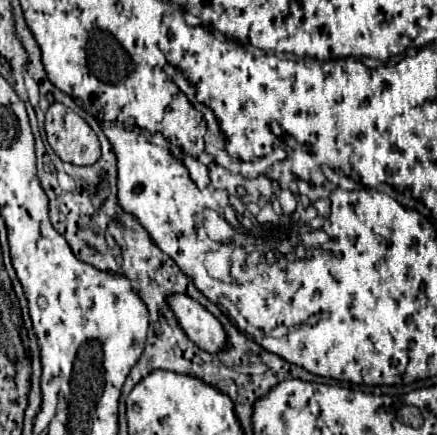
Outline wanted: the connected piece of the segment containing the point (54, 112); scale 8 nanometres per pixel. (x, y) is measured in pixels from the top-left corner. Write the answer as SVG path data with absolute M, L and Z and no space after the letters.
M53 104L47 110L45 134L49 146L63 162L89 166L99 160L101 148L95 132L83 118L63 104Z

